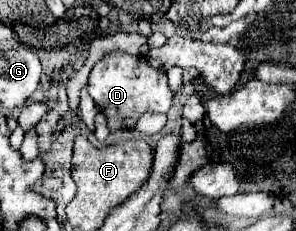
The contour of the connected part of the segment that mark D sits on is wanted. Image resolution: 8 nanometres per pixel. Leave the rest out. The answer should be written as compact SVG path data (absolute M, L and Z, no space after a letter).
M121 51L105 55L103 59L99 59L95 63L95 67L89 73L87 91L95 99L97 107L107 115L111 131L133 129L135 121L145 111L167 113L171 107L171 99L173 99L165 71L151 69L145 61L145 57L129 55L129 53L121 53Z

